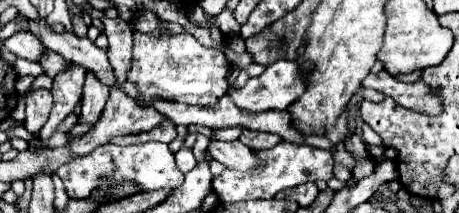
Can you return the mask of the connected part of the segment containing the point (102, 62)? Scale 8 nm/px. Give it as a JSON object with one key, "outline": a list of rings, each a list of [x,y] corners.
{"outline":[[[34,19],[28,21],[24,27],[16,27],[16,31],[30,31],[32,35],[36,35],[48,49],[52,49],[54,53],[62,55],[64,59],[74,61],[76,65],[82,65],[90,71],[96,73],[96,77],[112,87],[116,85],[116,77],[114,77],[114,69],[106,57],[106,49],[96,47],[88,37],[76,37],[72,31],[64,31],[64,33],[56,33],[44,19]]]}

